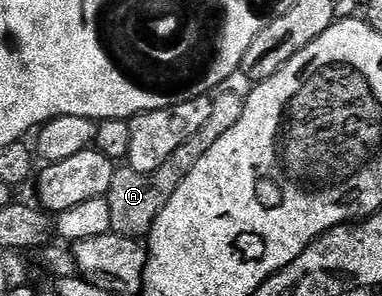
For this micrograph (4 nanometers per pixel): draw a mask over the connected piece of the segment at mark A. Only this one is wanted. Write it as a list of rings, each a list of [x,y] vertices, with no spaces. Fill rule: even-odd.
[[[235,93],[216,96],[211,105],[211,117],[203,125],[203,129],[194,133],[185,144],[179,145],[179,149],[175,149],[175,153],[171,153],[171,157],[167,157],[167,161],[163,161],[159,169],[155,169],[155,173],[135,173],[135,169],[128,165],[118,166],[114,170],[107,196],[111,205],[112,234],[136,240],[148,236],[155,225],[155,217],[163,213],[163,205],[167,205],[167,201],[171,201],[171,193],[179,189],[179,181],[183,181],[183,177],[187,177],[187,173],[195,169],[195,161],[199,161],[199,157],[203,157],[203,153],[207,153],[207,149],[211,149],[211,145],[215,145],[215,141],[219,141],[219,137],[223,137],[223,133],[227,133],[227,129],[231,129],[235,121],[239,121],[239,117],[243,117],[244,104],[244,98]]]

